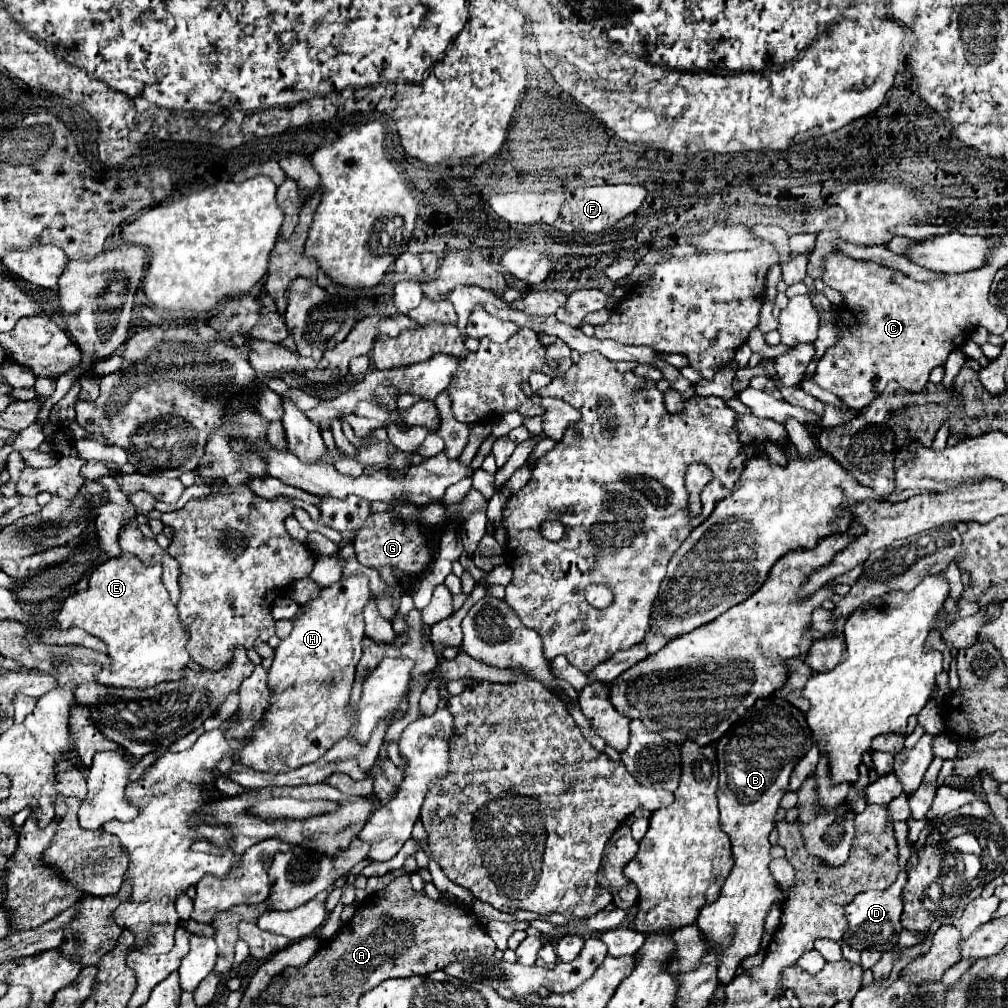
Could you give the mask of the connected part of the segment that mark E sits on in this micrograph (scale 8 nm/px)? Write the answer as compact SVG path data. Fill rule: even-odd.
M120 554L118 558L110 558L104 564L96 566L88 588L84 592L72 594L60 614L56 616L56 626L60 628L84 628L92 636L98 636L108 644L108 656L112 658L112 668L102 670L98 674L98 682L106 686L126 686L126 688L148 688L156 686L160 682L170 682L170 680L180 680L184 678L184 670L188 668L190 654L186 650L186 644L190 640L190 624L196 620L196 616L188 618L178 618L176 606L168 598L168 590L162 584L160 576L160 566L152 564L146 566L140 562L134 554Z

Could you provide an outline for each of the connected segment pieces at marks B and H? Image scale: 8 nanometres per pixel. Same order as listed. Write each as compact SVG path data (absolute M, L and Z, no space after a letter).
M776 694L758 700L754 710L748 714L748 722L744 722L744 718L738 720L716 742L720 770L720 824L730 836L734 866L720 888L720 896L702 906L696 922L702 930L706 930L706 934L710 934L710 942L714 942L714 946L718 946L718 942L726 942L726 950L722 950L718 964L720 984L728 984L736 976L740 962L760 950L764 920L778 898L778 882L772 878L768 868L772 862L768 836L774 828L780 800L788 792L790 774L812 746L814 738L804 712Z
M364 574L342 576L328 588L320 588L318 594L302 606L302 614L298 616L298 620L294 620L292 634L278 644L272 668L268 670L268 686L274 690L274 696L270 698L270 708L266 712L266 726L258 730L254 746L242 750L240 762L244 766L250 766L260 772L290 772L294 768L318 760L332 744L342 740L342 734L346 734L346 726L350 726L342 710L346 710L348 706L356 664L362 656L362 638L364 638L362 610L370 598L372 592L368 586L368 578Z

